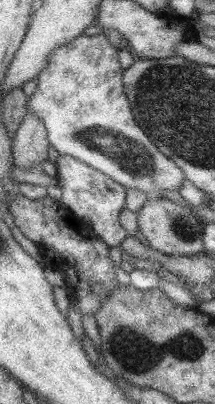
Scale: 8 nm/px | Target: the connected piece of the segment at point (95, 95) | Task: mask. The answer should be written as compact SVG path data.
M104 33L92 36L80 34L72 41L57 45L49 53L46 65L35 75L36 87L27 97L25 109L41 119L46 139L59 155L69 155L124 187L143 191L147 201L162 199L160 190L178 189L179 183L186 179L182 171L160 153L146 133L136 125L123 90L123 69L118 63L119 49L106 40Z

